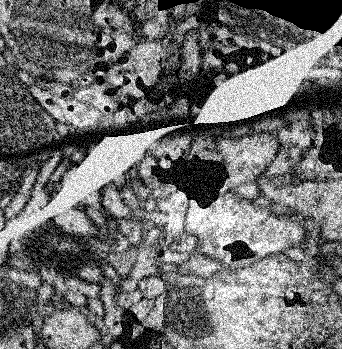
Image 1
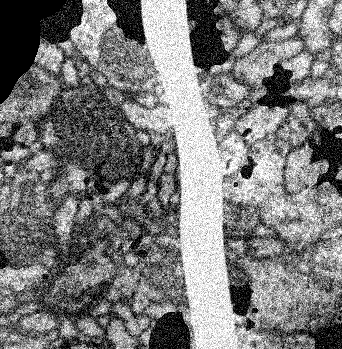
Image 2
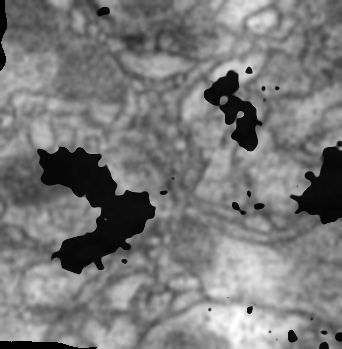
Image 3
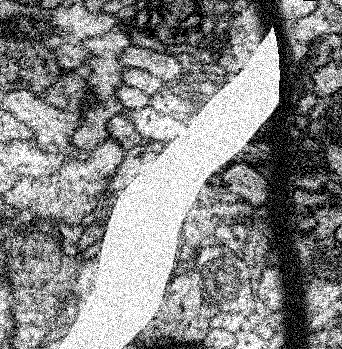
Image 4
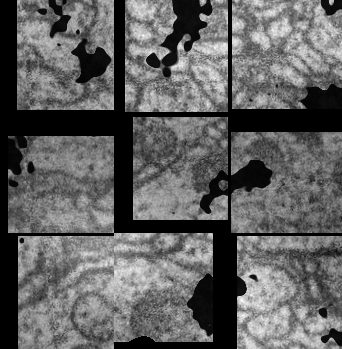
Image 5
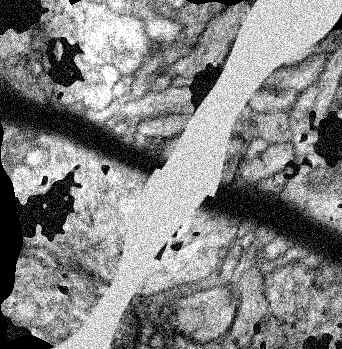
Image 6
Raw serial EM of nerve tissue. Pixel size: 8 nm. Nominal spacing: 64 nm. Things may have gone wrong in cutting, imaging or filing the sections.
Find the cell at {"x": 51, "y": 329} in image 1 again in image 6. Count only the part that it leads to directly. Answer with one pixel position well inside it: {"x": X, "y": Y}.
{"x": 207, "y": 315}

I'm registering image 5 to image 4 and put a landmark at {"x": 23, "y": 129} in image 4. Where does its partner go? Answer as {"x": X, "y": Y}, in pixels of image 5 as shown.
{"x": 46, "y": 63}

